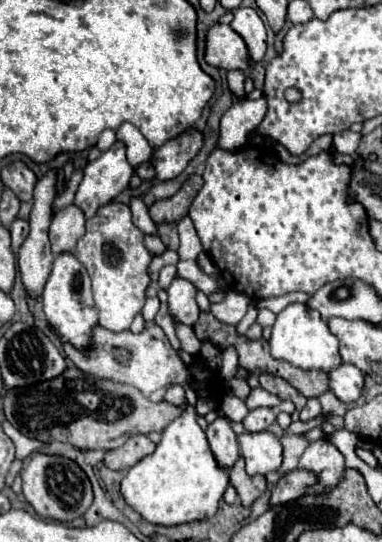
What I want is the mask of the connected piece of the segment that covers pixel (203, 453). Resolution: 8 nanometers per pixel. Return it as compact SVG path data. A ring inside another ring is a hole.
M191 405L163 429L161 441L153 455L147 455L133 465L123 481L121 495L125 503L135 509L145 521L153 525L183 525L191 521L205 521L217 513L217 505L229 485L229 473L217 467L203 429L197 425L195 409Z

